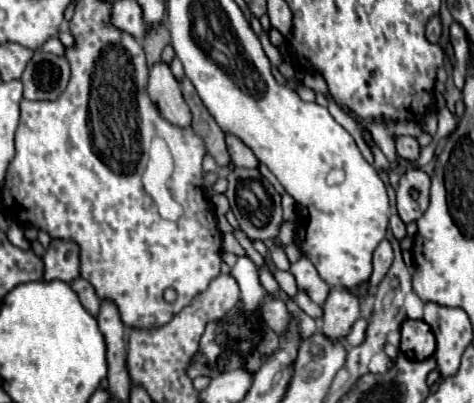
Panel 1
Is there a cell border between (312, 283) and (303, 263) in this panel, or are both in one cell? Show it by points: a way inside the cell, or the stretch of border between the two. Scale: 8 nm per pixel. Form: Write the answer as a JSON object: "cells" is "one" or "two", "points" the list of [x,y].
{"cells":"one","points":[[303,280]]}

